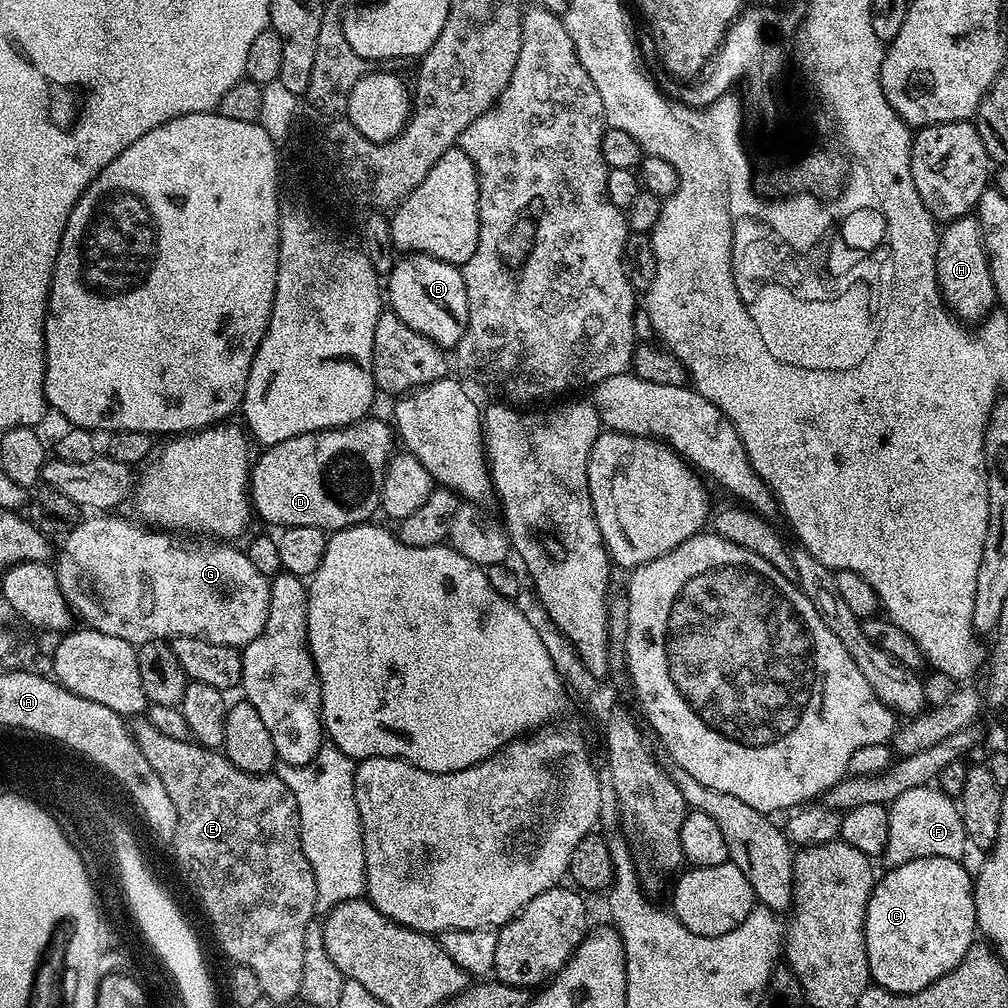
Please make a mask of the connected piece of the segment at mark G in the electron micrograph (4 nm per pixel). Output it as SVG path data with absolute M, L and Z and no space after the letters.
M92 514L89 520L81 519L63 537L61 544L64 545L61 548L59 545L54 560L64 600L79 619L80 616L84 619L81 621L87 627L137 646L151 640L189 636L218 646L243 649L245 644L254 642L254 638L262 634L270 610L270 580L254 568L247 551L240 549L239 552L228 542L185 538L116 515L120 514Z

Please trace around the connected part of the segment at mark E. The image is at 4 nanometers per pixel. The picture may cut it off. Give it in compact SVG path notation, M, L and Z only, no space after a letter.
M136 718L131 721L130 731L138 750L142 750L142 758L150 762L150 770L162 778L162 786L166 786L166 794L170 794L170 802L174 802L174 810L178 814L176 829L170 841L172 852L176 855L176 864L180 867L180 872L184 875L186 883L192 887L194 895L200 899L200 904L204 907L204 912L208 915L208 920L212 923L212 928L216 931L216 940L220 943L220 948L232 959L232 962L246 966L254 972L254 978L258 978L260 995L265 1000L271 1000L273 1005L288 1004L293 999L299 997L302 986L302 942L306 939L306 926L313 923L314 914L317 915L316 887L314 886L314 870L310 870L310 862L306 862L306 854L300 848L300 819L298 818L298 802L294 802L294 794L282 782L279 775L265 774L255 776L249 772L238 770L224 755L223 751L204 748L202 745L192 740L179 740L169 738L154 726L146 718Z

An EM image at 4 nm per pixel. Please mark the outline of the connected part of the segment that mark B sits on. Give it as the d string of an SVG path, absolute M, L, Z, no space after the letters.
M421 252L404 254L392 264L386 276L386 304L410 330L418 330L438 347L455 349L468 325L468 303L463 271Z

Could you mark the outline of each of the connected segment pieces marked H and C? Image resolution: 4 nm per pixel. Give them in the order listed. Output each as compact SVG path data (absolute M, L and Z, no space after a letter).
M975 215L960 216L943 225L936 255L936 281L940 287L940 297L944 299L944 307L950 309L961 322L979 322L997 307L988 255Z
M914 858L914 862L906 862L898 864L887 869L888 873L884 877L877 879L872 885L872 893L870 894L870 902L866 906L866 926L864 933L866 934L866 958L870 966L870 974L872 975L871 983L878 988L884 988L888 992L897 992L898 994L914 994L920 990L926 990L928 986L934 982L938 982L938 978L942 978L946 974L950 974L950 970L954 970L954 966L958 966L958 962L962 962L962 958L969 950L971 950L974 941L978 936L976 926L976 907L974 906L974 876L970 871L964 869L965 865L958 860L950 858Z

